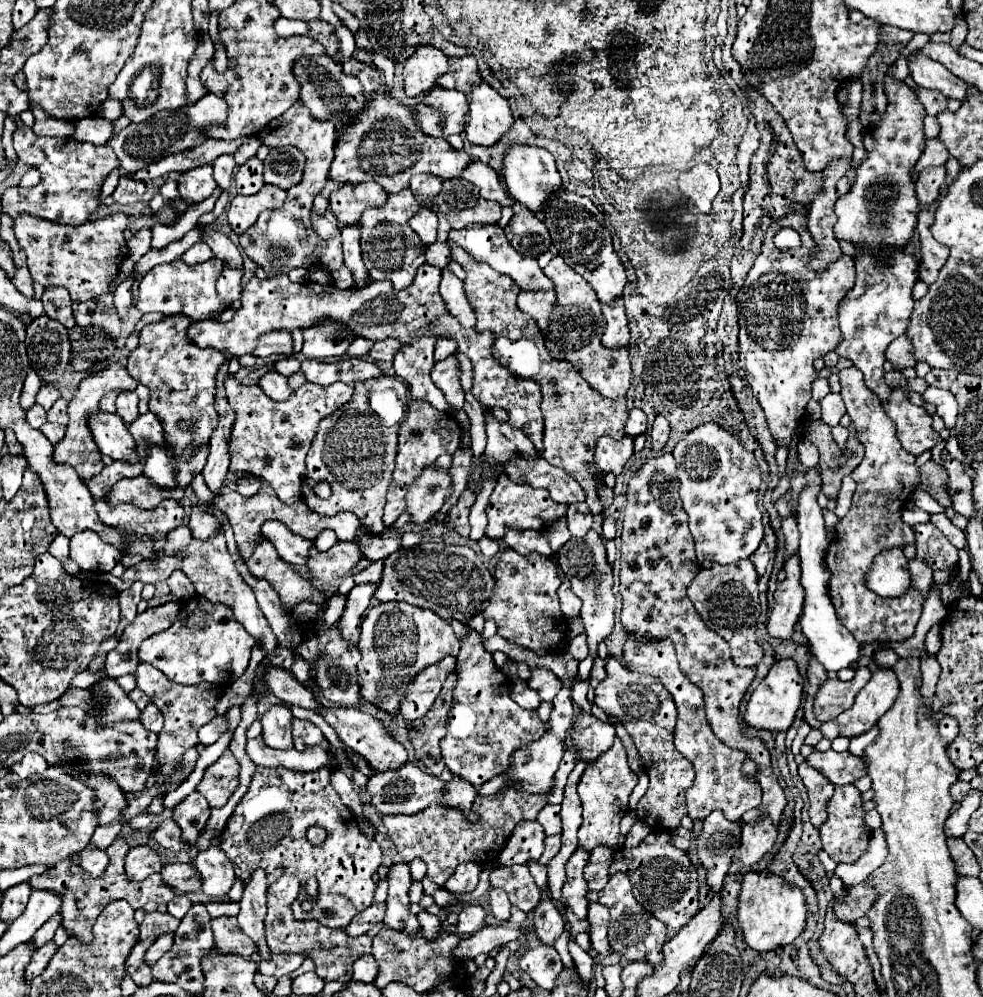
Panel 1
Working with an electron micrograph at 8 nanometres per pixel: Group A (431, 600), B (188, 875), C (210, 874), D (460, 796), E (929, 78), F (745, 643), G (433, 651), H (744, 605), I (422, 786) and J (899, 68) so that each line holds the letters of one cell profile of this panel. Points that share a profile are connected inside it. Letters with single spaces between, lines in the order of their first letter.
A
B
C
D
E
F H
G
I
J

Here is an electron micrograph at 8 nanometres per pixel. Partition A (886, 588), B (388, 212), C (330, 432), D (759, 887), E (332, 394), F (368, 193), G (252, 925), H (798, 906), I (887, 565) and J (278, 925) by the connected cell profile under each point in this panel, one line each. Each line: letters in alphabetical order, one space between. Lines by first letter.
A I
B
C
D H
E
F
G
J

